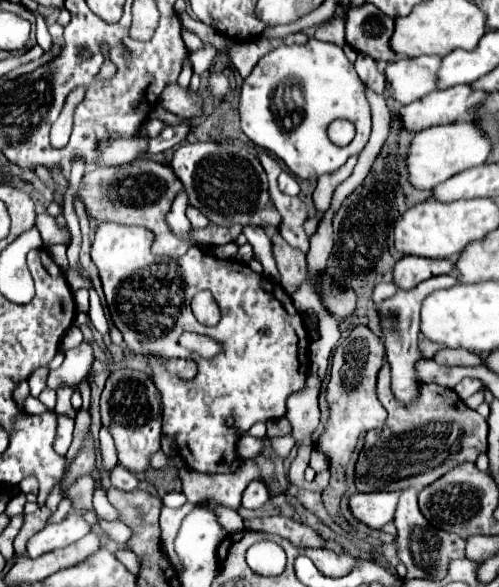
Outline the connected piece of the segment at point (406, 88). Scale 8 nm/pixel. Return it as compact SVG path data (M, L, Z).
M414 57L398 59L388 63L384 69L386 91L402 105L422 99L436 91L436 71L440 67L440 57Z

